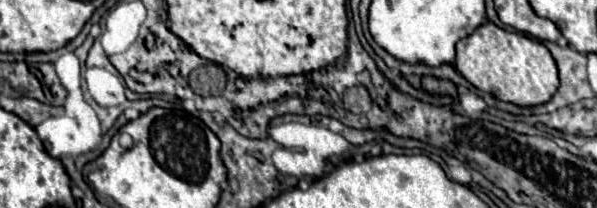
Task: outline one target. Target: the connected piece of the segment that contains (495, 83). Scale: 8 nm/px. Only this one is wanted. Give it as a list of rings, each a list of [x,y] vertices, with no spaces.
[[[486,20],[456,46],[456,70],[478,90],[518,106],[546,104],[558,90],[558,68],[546,46],[526,34],[508,32]]]

